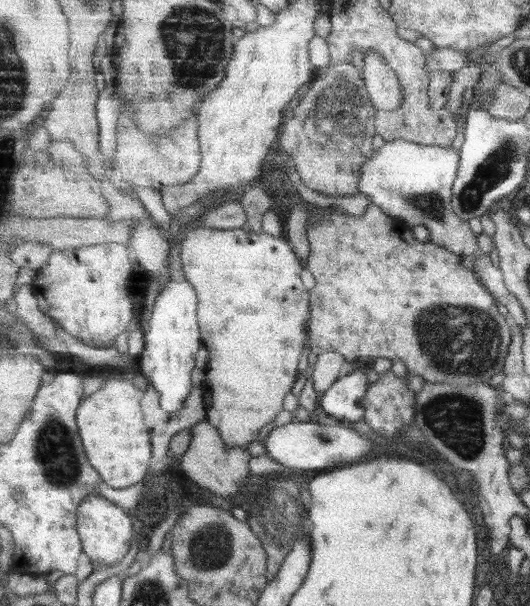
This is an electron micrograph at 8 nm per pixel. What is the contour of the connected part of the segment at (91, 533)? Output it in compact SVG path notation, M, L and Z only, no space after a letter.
M91 495L84 500L79 507L77 517L79 519L78 529L80 539L83 542L83 551L86 552L92 561L104 562L106 565L120 563L129 552L133 552L130 543L134 539L134 525L126 511L122 511L119 505L100 495Z

